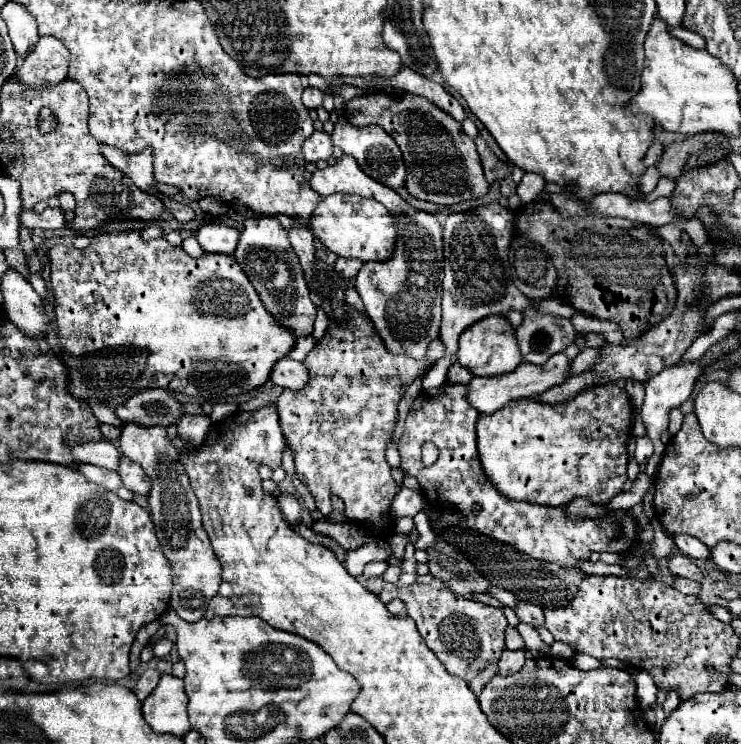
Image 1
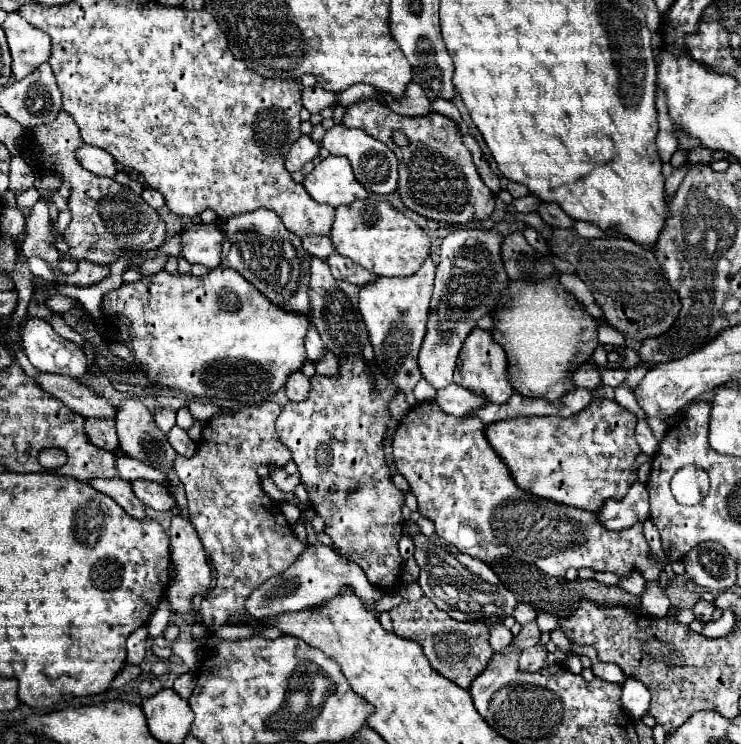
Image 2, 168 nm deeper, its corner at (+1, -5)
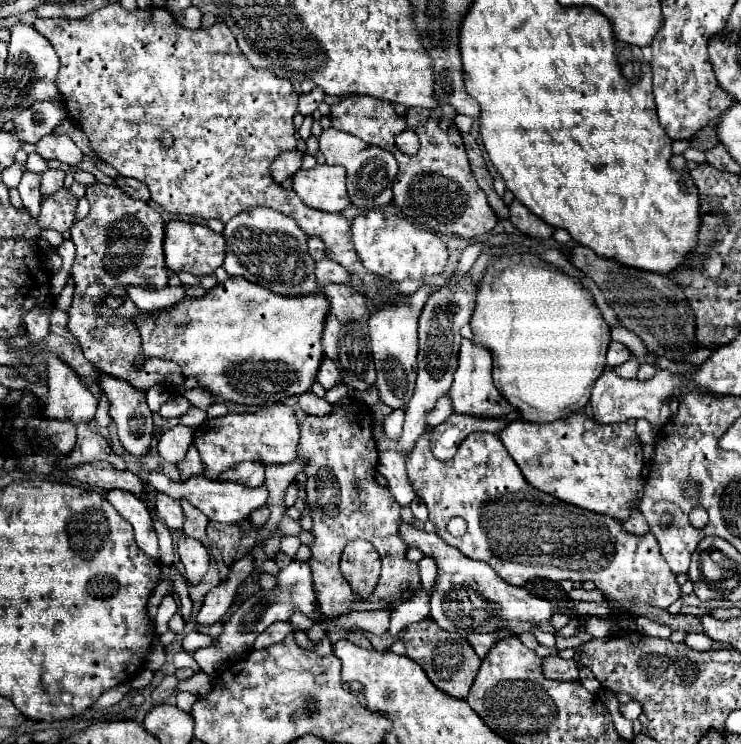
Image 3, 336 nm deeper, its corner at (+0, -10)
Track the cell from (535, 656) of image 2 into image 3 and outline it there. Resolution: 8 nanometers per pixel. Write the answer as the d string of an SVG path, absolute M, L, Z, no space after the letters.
M550 656L550 658L544 658L544 674L550 680L576 682L578 680L578 664L574 660L564 660L560 656Z

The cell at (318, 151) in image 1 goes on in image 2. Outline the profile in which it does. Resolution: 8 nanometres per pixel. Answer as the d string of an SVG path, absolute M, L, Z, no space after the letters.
M301 135L299 141L293 143L289 155L287 155L287 161L285 161L285 167L293 173L293 171L301 171L301 167L307 163L307 161L313 161L317 155L319 155L319 149L321 145L315 143L309 135Z

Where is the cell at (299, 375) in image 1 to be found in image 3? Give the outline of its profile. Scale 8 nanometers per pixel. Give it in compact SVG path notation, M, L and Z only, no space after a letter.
M312 392L300 394L298 404L304 410L304 414L308 414L308 416L328 416L328 414L332 414L332 404L328 404L326 400L318 398Z

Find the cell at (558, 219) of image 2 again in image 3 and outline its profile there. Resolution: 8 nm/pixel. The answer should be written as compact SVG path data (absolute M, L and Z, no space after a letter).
M512 200L512 204L508 206L510 208L510 222L522 232L522 234L528 234L528 236L534 236L534 238L550 238L554 228L548 226L546 222L542 222L536 214L532 214L526 206L522 206L522 202L518 200Z

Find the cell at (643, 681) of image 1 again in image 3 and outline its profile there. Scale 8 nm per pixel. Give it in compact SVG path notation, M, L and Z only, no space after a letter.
M626 702L626 704L620 704L620 714L628 720L638 720L638 716L642 714L642 704L640 702Z

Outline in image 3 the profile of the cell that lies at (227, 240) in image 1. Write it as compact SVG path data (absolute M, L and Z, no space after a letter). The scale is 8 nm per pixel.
M168 222L164 226L164 262L172 272L190 272L194 276L214 274L224 262L224 236L212 232L208 226L192 226L190 222Z

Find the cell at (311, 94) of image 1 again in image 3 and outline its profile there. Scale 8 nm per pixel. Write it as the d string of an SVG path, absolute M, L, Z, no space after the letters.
M314 88L312 92L308 94L300 94L300 100L298 100L298 112L302 116L310 116L318 106L320 102L324 100L324 92L320 88Z

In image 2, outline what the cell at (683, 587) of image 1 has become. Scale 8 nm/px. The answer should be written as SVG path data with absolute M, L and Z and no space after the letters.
M699 599L699 601L697 601L697 605L693 607L695 617L697 617L697 619L701 619L701 621L711 621L713 611L715 611L715 605L713 605L711 601L705 601L705 599Z

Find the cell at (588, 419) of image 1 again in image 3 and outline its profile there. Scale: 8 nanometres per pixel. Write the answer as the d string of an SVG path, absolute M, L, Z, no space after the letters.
M570 414L568 418L542 426L516 420L500 432L500 440L506 446L508 454L514 458L514 462L520 466L524 478L534 488L546 494L554 494L556 498L562 498L562 502L570 502L578 508L618 518L620 522L624 522L632 514L632 508L640 502L640 490L644 486L642 480L644 456L638 436L634 432L634 420L628 420L626 424L618 426L596 424L592 418L586 418L584 414Z

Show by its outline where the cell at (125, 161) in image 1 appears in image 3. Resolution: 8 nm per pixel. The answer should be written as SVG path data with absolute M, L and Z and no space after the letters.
M48 134L36 146L38 146L38 154L44 160L58 160L64 166L78 166L82 162L80 148L66 134L62 134L62 136Z

